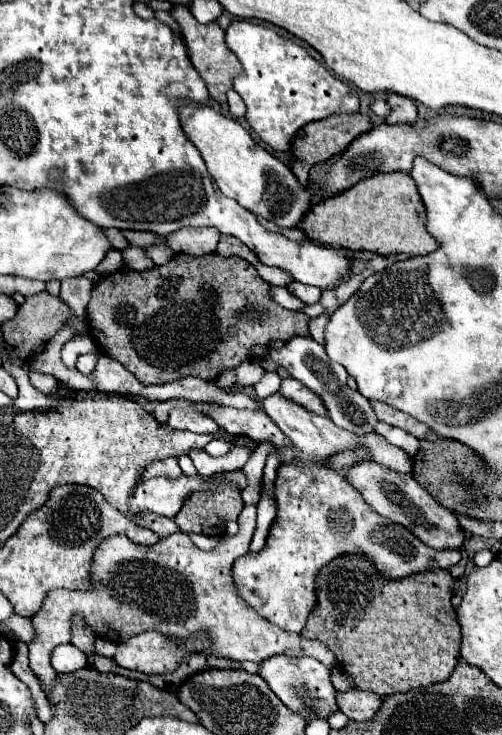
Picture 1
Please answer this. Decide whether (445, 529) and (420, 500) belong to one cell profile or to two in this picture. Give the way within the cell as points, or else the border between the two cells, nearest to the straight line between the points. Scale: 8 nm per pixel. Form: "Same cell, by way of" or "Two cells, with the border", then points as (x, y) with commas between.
Same cell, by way of (439, 511)

